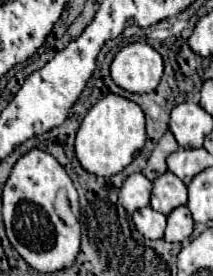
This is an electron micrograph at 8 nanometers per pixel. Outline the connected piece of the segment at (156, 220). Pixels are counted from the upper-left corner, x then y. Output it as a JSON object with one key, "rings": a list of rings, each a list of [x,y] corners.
{"rings":[[[144,207],[132,215],[132,221],[136,229],[146,237],[146,239],[162,239],[164,229],[166,229],[166,215],[154,211],[152,207]]]}

